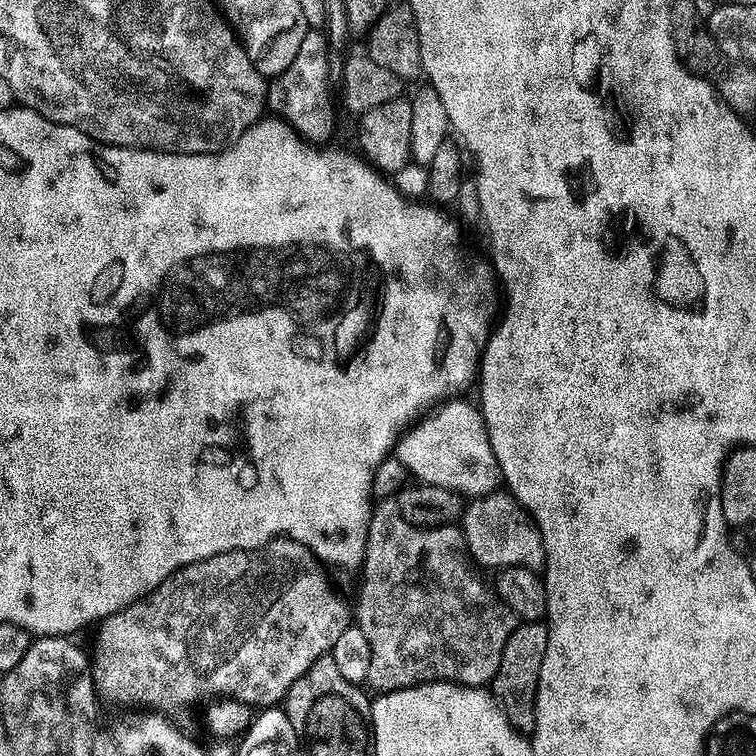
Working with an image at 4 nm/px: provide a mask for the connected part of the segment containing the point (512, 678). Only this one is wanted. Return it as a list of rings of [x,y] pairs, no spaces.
[[[520,622],[510,634],[500,655],[500,665],[492,679],[490,691],[500,709],[508,715],[508,721],[518,732],[530,734],[536,729],[536,691],[542,670],[542,658],[546,658],[547,645],[547,623]]]

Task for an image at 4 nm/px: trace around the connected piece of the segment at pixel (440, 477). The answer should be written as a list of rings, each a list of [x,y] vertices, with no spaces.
[[[449,398],[435,410],[432,410],[437,410],[437,412],[429,411],[423,418],[417,419],[396,440],[394,454],[402,462],[402,466],[408,469],[409,473],[419,483],[442,486],[450,489],[451,492],[461,493],[468,498],[479,498],[497,491],[501,487],[502,477],[498,458],[494,458],[494,450],[490,446],[490,438],[479,407],[475,403],[467,404],[466,401],[460,399],[464,398]]]

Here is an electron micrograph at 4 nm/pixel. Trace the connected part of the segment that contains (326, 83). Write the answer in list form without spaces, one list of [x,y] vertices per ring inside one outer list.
[[[309,29],[294,61],[287,70],[273,77],[265,96],[267,109],[280,120],[291,125],[300,138],[310,144],[326,144],[334,132],[336,114],[330,96],[330,58],[327,35],[319,29]]]

